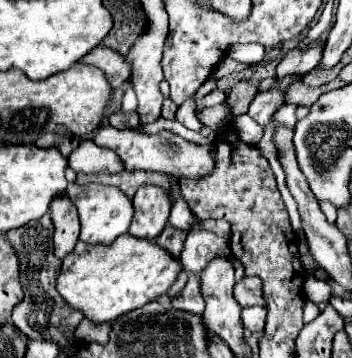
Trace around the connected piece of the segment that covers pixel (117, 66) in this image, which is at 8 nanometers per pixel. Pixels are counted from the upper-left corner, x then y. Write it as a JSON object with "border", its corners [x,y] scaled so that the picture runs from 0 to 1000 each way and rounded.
{"border":[[[301,128],[267,134],[227,173],[261,179],[261,184],[295,196],[295,207],[307,212],[307,229],[318,235],[318,246],[341,246],[375,207],[375,184],[364,179],[364,168],[347,151],[324,145],[318,134],[301,134]]]}

